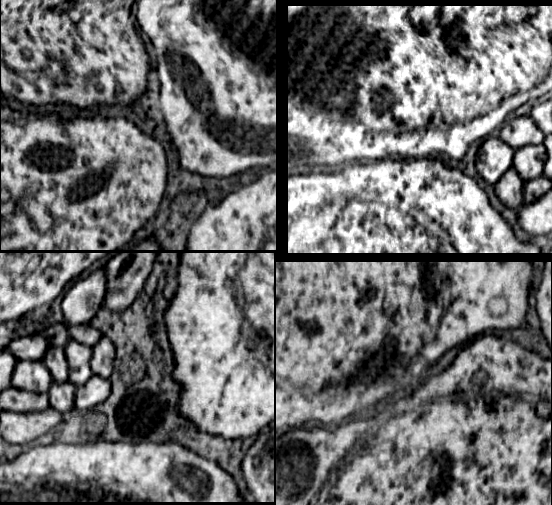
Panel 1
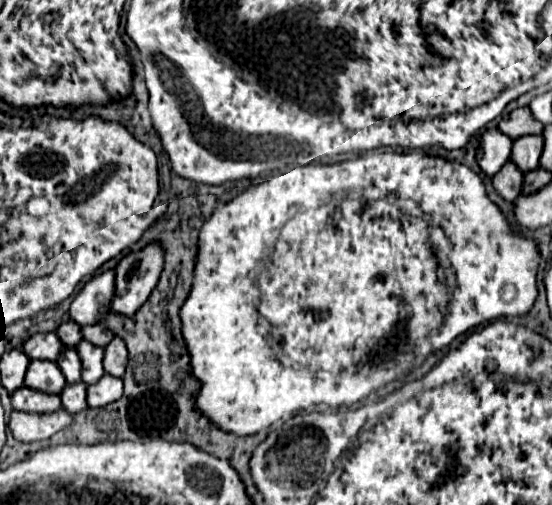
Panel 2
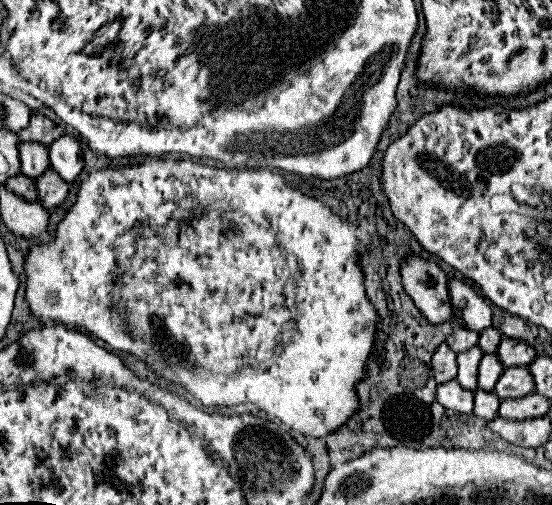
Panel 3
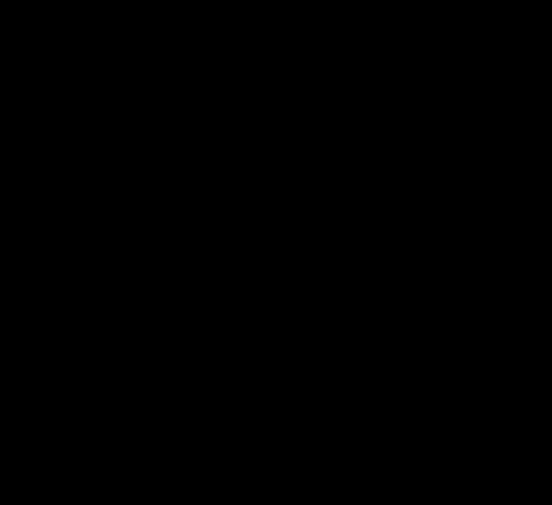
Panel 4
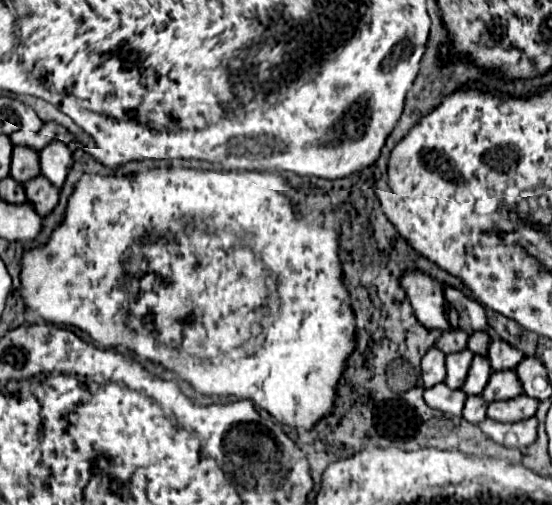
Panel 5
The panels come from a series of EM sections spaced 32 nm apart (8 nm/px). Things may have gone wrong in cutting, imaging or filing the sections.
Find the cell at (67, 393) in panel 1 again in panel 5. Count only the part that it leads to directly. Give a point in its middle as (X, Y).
(474, 411)

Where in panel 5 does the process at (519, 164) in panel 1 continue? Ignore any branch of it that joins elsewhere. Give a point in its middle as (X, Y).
(24, 167)

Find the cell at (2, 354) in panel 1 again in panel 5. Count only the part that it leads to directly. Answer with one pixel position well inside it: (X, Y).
(531, 373)

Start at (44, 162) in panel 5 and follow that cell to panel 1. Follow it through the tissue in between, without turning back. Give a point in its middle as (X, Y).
(495, 160)

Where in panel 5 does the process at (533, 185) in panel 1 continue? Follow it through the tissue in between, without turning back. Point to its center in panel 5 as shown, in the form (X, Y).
(8, 191)

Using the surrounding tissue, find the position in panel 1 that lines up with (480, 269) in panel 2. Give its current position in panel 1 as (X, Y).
(470, 283)

